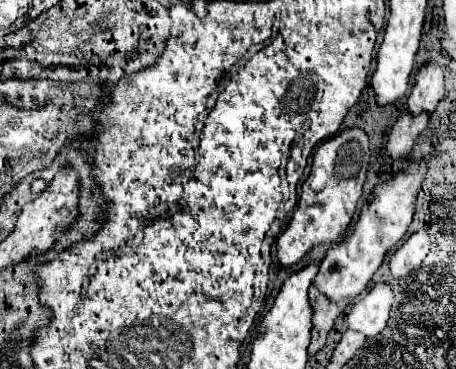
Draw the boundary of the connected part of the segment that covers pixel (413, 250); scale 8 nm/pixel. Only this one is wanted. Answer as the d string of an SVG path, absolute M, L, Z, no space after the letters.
M419 229L417 233L409 235L407 241L403 241L393 253L391 253L391 275L395 279L411 275L415 269L419 269L419 265L423 263L423 259L429 253L429 235L427 231Z

